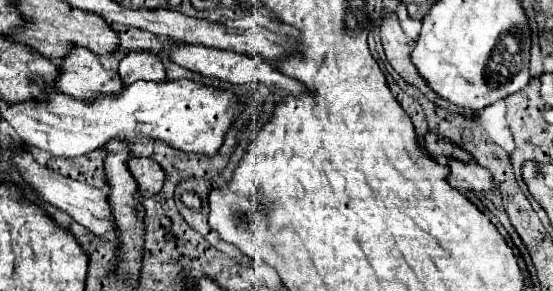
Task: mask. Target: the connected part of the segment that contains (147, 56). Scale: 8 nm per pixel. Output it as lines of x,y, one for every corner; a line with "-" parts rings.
147,50
129,52
123,56
119,64
119,76
125,86
133,84
135,80
165,80
165,68
161,58

